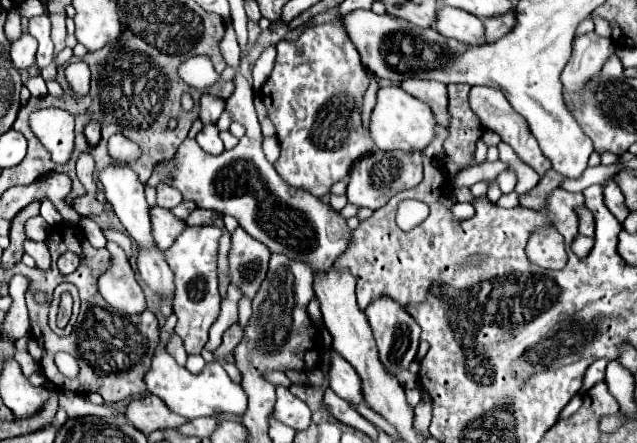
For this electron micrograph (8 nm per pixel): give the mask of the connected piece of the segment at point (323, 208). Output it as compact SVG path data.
M231 21L225 23L225 35L219 47L225 63L235 69L235 89L233 95L225 101L225 109L231 113L233 121L245 127L245 135L233 149L223 151L221 155L209 155L199 149L195 139L185 139L173 155L175 167L167 169L165 173L153 171L153 175L149 177L149 185L157 187L159 183L167 183L179 189L185 201L191 201L201 209L213 209L217 213L233 215L237 223L253 239L267 245L271 253L283 253L287 257L293 257L293 261L309 265L311 269L329 269L329 265L333 265L335 259L347 249L351 231L345 219L327 203L303 189L285 185L275 167L267 161L261 149L263 137L253 107L253 89L239 71L241 49L237 45L237 35Z

